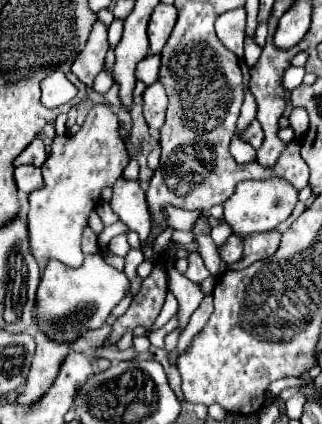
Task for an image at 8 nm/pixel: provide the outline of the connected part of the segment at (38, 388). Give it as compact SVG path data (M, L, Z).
M43 331L35 333L35 343L37 343L37 353L31 363L25 393L19 395L17 399L19 403L35 403L51 387L51 381L55 379L63 357L69 353L67 345L55 343L55 339L47 339Z

